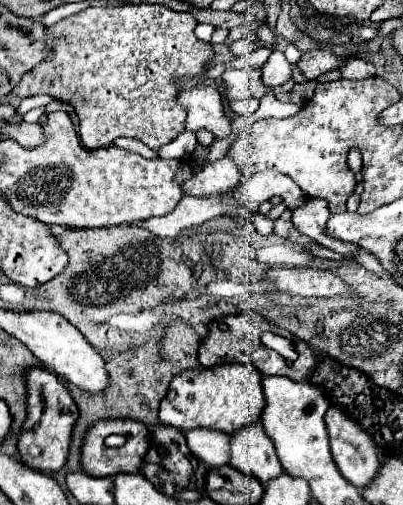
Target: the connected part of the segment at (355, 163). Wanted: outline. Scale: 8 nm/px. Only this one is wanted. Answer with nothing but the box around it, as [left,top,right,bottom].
[347,148,362,182]

